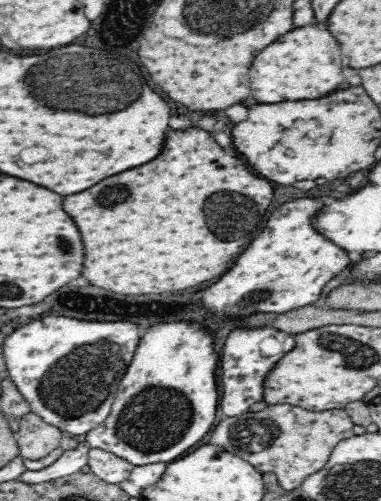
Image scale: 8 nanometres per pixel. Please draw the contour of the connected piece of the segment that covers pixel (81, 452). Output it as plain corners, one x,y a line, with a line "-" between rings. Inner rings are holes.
80,438
79,444
75,449
64,451
59,456
59,459
49,467
45,467
41,471
25,470
20,479
25,483
41,483
41,481
51,481
51,479
73,475
81,471
81,467
85,467
88,464
88,453
91,449
87,441

